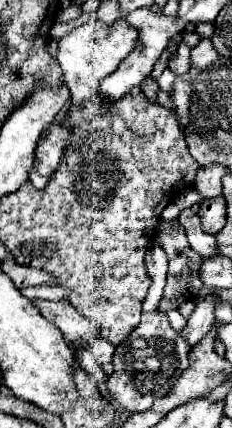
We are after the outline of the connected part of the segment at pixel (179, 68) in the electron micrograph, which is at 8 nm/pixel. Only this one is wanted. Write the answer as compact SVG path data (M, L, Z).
M181 42L174 56L169 59L168 67L170 67L176 75L183 75L191 69L192 61L190 52L191 48L188 47L188 45L184 45L184 42Z

